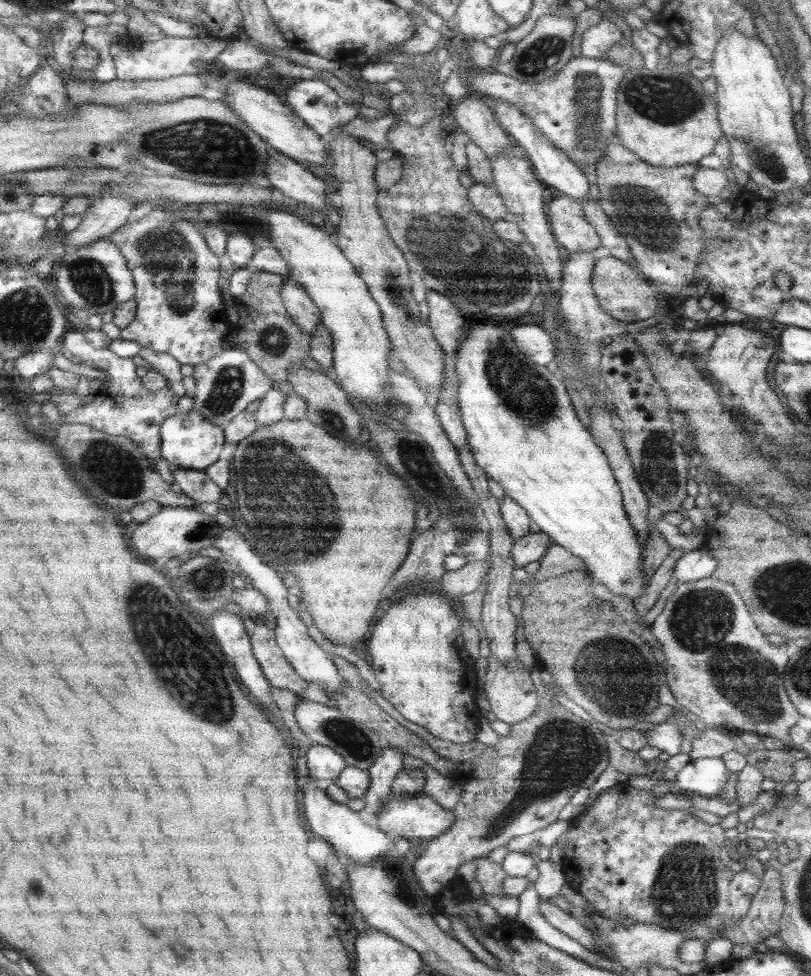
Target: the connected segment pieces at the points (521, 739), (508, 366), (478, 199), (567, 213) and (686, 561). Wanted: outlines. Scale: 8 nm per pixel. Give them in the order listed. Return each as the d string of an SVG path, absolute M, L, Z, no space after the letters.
M331 655L333 665L340 672L341 680L347 682L353 690L365 692L391 719L403 728L407 728L417 737L422 738L429 748L441 758L446 758L453 764L452 772L456 774L456 783L459 785L459 802L450 808L451 824L445 832L430 838L422 853L411 864L411 872L418 887L427 896L435 896L440 890L455 878L457 867L473 858L486 857L487 853L497 846L505 846L510 838L533 834L555 821L559 811L571 799L579 788L591 787L601 771L608 765L605 730L591 720L581 720L567 709L558 704L555 697L557 686L553 682L545 684L545 693L552 705L548 709L536 707L534 712L522 722L509 725L509 734L500 736L492 746L484 745L475 738L465 744L453 744L435 737L431 737L421 726L405 720L398 712L385 701L378 691L370 687L359 677L355 666L339 655Z
M473 324L471 328L466 327L465 334L459 341L454 356L454 374L457 382L456 408L458 409L460 421L464 426L466 443L471 450L475 464L491 480L495 480L501 486L501 490L504 490L504 494L514 500L515 504L524 508L528 519L539 528L541 533L551 538L553 544L563 547L573 556L580 558L584 562L585 571L593 581L601 583L609 592L617 594L617 596L625 596L625 593L628 592L633 595L631 599L634 600L646 586L646 582L642 580L642 553L638 543L638 536L627 520L626 512L623 510L620 490L609 468L607 459L605 459L599 445L594 443L590 432L577 419L563 381L555 373L547 371L544 366L533 364L524 354L521 354L517 350L513 339L509 336L509 330L505 330L499 324Z
M473 184L467 188L467 201L475 212L489 222L510 219L499 193L494 187Z
M561 196L547 204L547 221L552 239L569 254L593 252L599 248L599 237L585 221L579 203Z
M698 548L682 553L673 565L671 580L683 584L707 578L714 571L715 565L714 557L707 550Z

